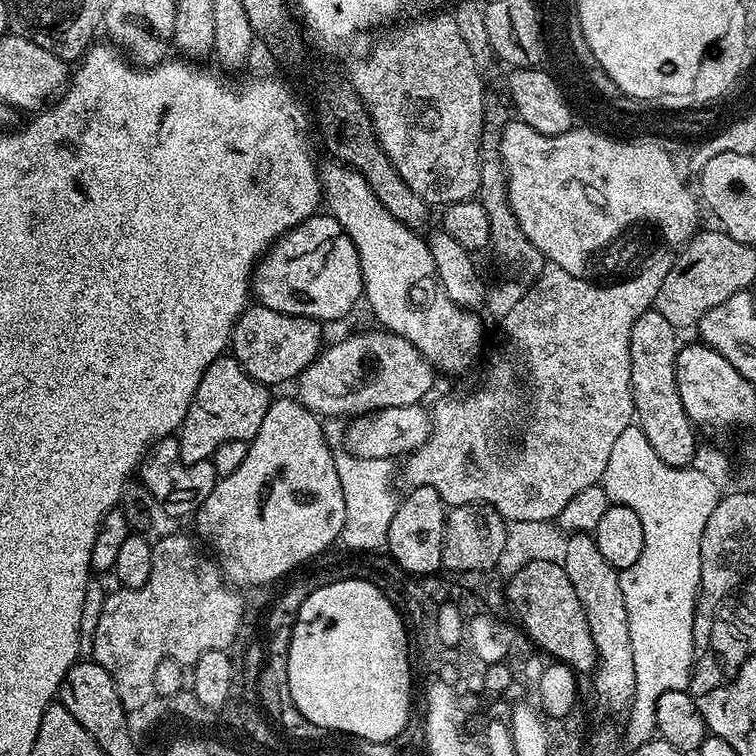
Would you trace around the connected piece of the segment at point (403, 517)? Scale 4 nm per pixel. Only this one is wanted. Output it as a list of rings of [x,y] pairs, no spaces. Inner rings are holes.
[[[418,486],[399,501],[390,521],[386,552],[398,567],[415,576],[427,577],[442,565],[442,538],[446,505],[434,486]]]

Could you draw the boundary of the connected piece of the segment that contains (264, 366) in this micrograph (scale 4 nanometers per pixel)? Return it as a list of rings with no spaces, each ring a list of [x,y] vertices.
[[[259,302],[244,309],[241,316],[237,316],[236,325],[232,327],[230,341],[231,355],[259,384],[273,386],[295,381],[306,366],[316,359],[322,351],[320,344],[321,321],[311,320],[305,316],[282,314],[278,310],[270,310]]]

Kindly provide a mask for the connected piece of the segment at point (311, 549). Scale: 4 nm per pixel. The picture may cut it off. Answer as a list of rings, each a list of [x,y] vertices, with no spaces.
[[[273,399],[258,434],[249,443],[246,458],[242,458],[242,466],[238,466],[234,474],[219,477],[214,490],[210,490],[210,498],[196,509],[195,535],[212,547],[211,555],[229,585],[245,590],[268,584],[307,560],[308,563],[315,561],[317,556],[333,547],[332,543],[341,539],[340,531],[346,519],[345,501],[335,465],[336,456],[320,424],[323,424],[321,417],[302,406],[299,400]]]

